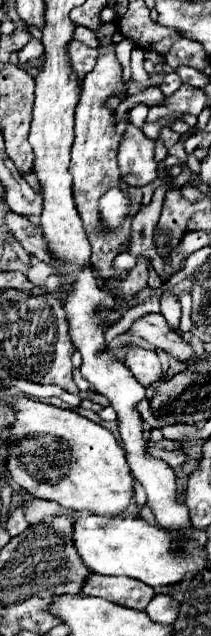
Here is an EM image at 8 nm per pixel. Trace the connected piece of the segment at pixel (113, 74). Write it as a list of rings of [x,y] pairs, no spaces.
[[[115,44],[111,48],[99,48],[97,64],[83,80],[83,92],[81,92],[81,100],[79,100],[77,112],[75,112],[75,142],[73,142],[71,166],[69,166],[69,172],[73,176],[75,206],[77,206],[77,212],[83,220],[87,238],[93,248],[91,262],[95,268],[99,268],[103,278],[125,278],[127,276],[127,270],[113,268],[113,260],[117,254],[127,250],[129,238],[131,238],[131,220],[141,210],[141,196],[131,196],[131,208],[129,208],[127,220],[117,230],[107,232],[107,234],[103,232],[101,214],[99,214],[99,198],[107,190],[123,186],[121,172],[117,168],[117,148],[119,148],[121,136],[115,132],[115,110],[111,110],[107,106],[107,100],[111,96],[119,96],[119,94],[127,92],[127,84],[123,82],[121,72],[123,72],[123,68],[121,68],[119,60],[115,58]]]

